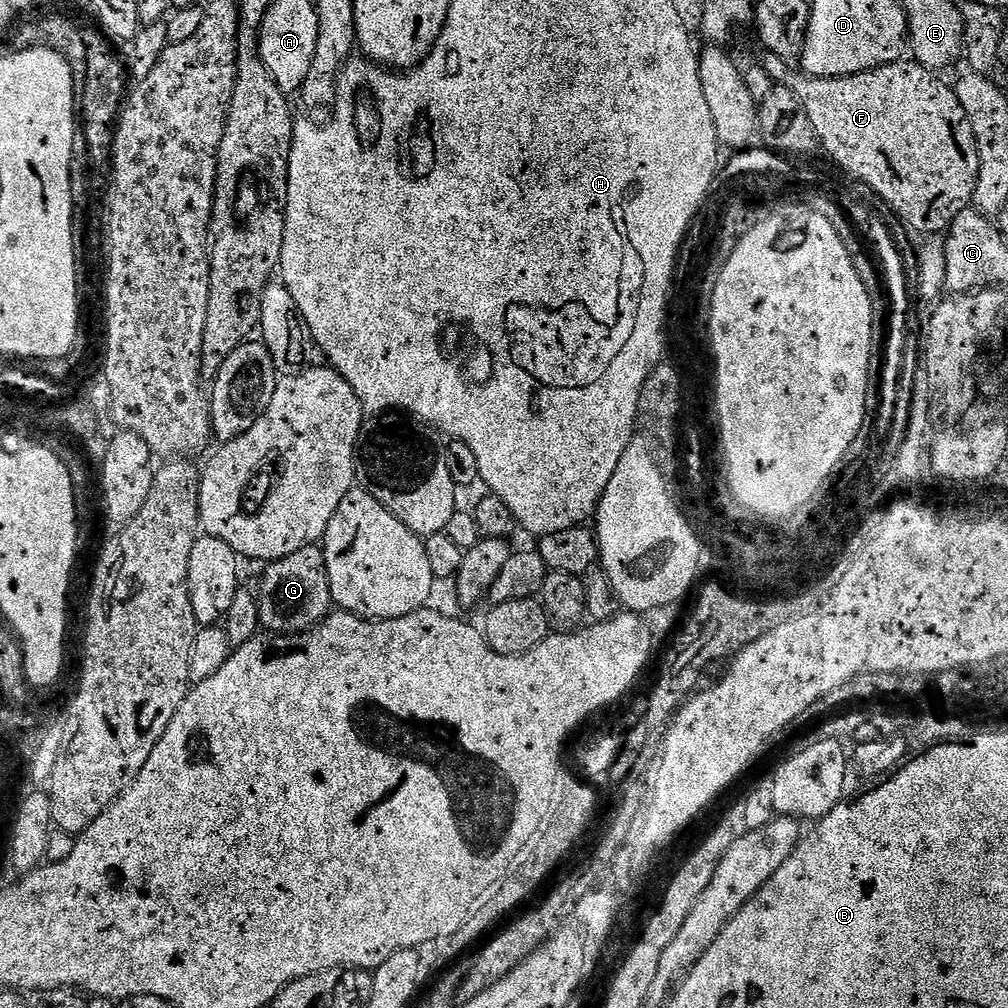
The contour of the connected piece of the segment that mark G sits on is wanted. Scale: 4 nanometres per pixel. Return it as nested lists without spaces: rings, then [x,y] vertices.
[[[323,547],[303,548],[267,565],[268,573],[260,584],[264,597],[257,601],[259,625],[275,635],[293,635],[315,628],[333,609],[330,578]]]

